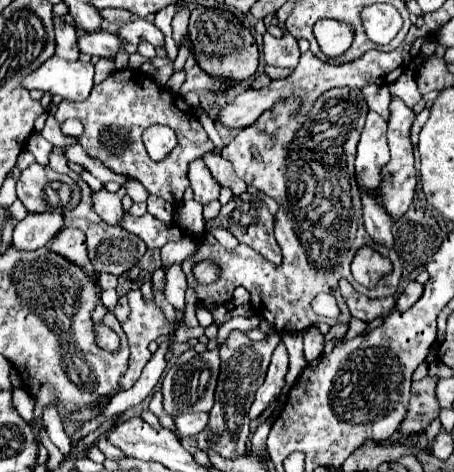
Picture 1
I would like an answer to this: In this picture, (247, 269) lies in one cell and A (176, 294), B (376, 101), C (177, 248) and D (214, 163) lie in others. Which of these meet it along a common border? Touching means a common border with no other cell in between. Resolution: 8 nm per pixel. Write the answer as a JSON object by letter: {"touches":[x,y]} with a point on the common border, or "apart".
{"A":{"touches":[185,274]},"B":{"touches":[364,98]},"C":{"touches":[195,253]},"D":{"touches":[234,169]}}

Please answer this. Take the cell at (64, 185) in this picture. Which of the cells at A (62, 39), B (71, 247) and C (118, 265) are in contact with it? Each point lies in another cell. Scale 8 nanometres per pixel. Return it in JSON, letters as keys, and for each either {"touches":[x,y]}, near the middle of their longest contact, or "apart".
{"A":"apart","B":"apart","C":{"touches":[74,183]}}

